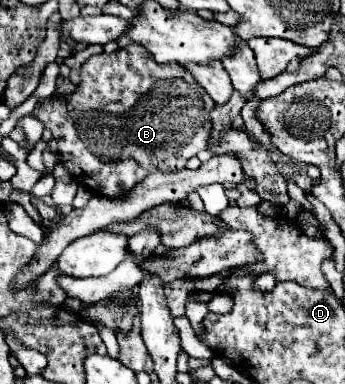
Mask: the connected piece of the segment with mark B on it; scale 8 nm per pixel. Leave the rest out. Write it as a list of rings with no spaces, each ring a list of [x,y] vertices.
[[[136,43],[110,55],[100,53],[90,57],[82,65],[80,87],[66,99],[54,99],[42,99],[36,105],[34,115],[52,129],[58,141],[60,163],[74,175],[74,179],[108,199],[124,197],[150,173],[182,171],[190,157],[208,147],[212,129],[210,113],[214,109],[214,101],[200,85],[196,85],[192,73],[188,73],[188,69],[184,69],[180,63],[160,65],[154,61],[152,53]]]

